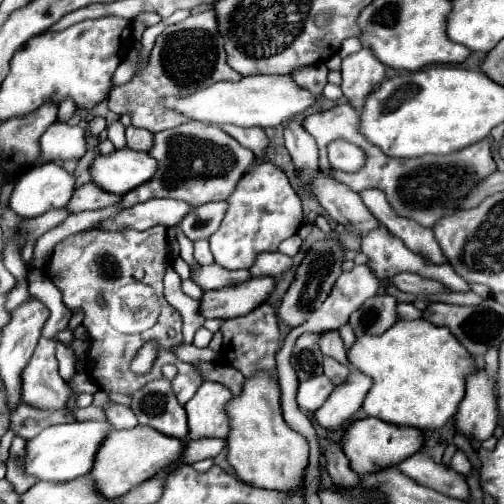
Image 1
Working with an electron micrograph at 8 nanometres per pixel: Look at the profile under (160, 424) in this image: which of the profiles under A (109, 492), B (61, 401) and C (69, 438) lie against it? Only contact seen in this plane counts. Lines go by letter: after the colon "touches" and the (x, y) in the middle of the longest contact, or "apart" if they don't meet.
A: touches (162, 432)
B: apart
C: apart

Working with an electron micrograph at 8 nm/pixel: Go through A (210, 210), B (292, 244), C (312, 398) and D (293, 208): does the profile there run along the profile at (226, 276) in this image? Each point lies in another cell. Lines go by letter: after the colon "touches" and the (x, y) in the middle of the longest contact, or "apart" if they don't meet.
A: apart
B: apart
C: apart
D: touches (230, 269)

